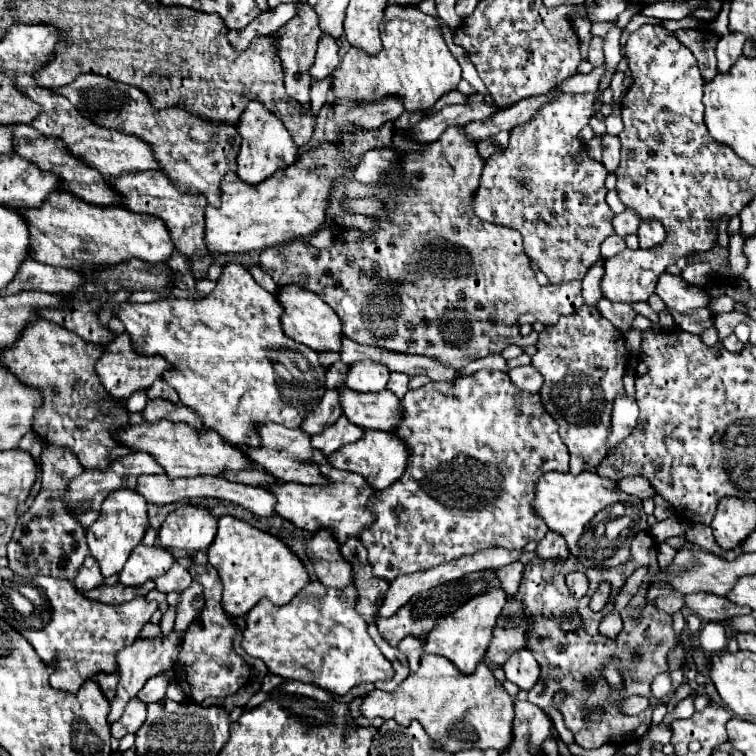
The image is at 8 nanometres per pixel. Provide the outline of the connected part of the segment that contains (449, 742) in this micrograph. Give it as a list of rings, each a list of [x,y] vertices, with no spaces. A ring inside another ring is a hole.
[[[423,654],[419,670],[411,672],[393,692],[373,690],[363,698],[361,716],[395,720],[407,728],[411,720],[417,720],[437,748],[445,752],[461,750],[507,750],[513,740],[513,698],[505,692],[499,680],[491,674],[485,664],[479,664],[471,676],[455,672],[455,666],[443,656]]]

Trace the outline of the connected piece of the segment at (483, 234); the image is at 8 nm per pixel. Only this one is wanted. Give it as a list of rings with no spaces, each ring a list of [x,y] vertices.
[[[459,126],[447,128],[439,140],[423,150],[401,154],[403,180],[399,180],[399,172],[389,172],[389,182],[399,194],[389,202],[381,200],[383,210],[373,214],[377,222],[375,230],[361,232],[343,226],[343,232],[339,230],[335,234],[333,248],[315,248],[305,240],[265,248],[259,256],[259,266],[263,266],[275,282],[289,284],[291,276],[293,284],[321,296],[321,300],[337,312],[345,336],[359,344],[429,356],[453,368],[503,352],[507,346],[515,344],[521,314],[529,312],[537,322],[551,326],[559,316],[569,316],[585,302],[581,296],[581,280],[539,286],[523,252],[519,232],[483,222],[475,216],[471,200],[479,188],[481,170],[483,160],[475,144],[463,136]]]

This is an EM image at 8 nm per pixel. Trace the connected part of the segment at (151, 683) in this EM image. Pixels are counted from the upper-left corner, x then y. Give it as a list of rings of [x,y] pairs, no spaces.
[[[159,674],[159,676],[153,676],[151,680],[147,680],[147,684],[139,690],[139,700],[145,702],[145,704],[153,704],[153,702],[159,702],[165,698],[165,690],[169,686],[169,680],[165,678],[165,674]]]

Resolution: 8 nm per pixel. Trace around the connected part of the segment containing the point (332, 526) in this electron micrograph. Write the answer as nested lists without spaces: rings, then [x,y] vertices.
[[[319,464],[319,470],[323,476],[330,479],[330,484],[303,486],[291,482],[287,484],[275,482],[271,486],[263,486],[277,500],[275,514],[307,532],[315,532],[315,528],[327,528],[337,542],[343,542],[347,536],[359,536],[359,530],[363,530],[363,526],[371,523],[372,512],[367,510],[366,504],[374,491],[359,474],[339,470],[327,464]]]

